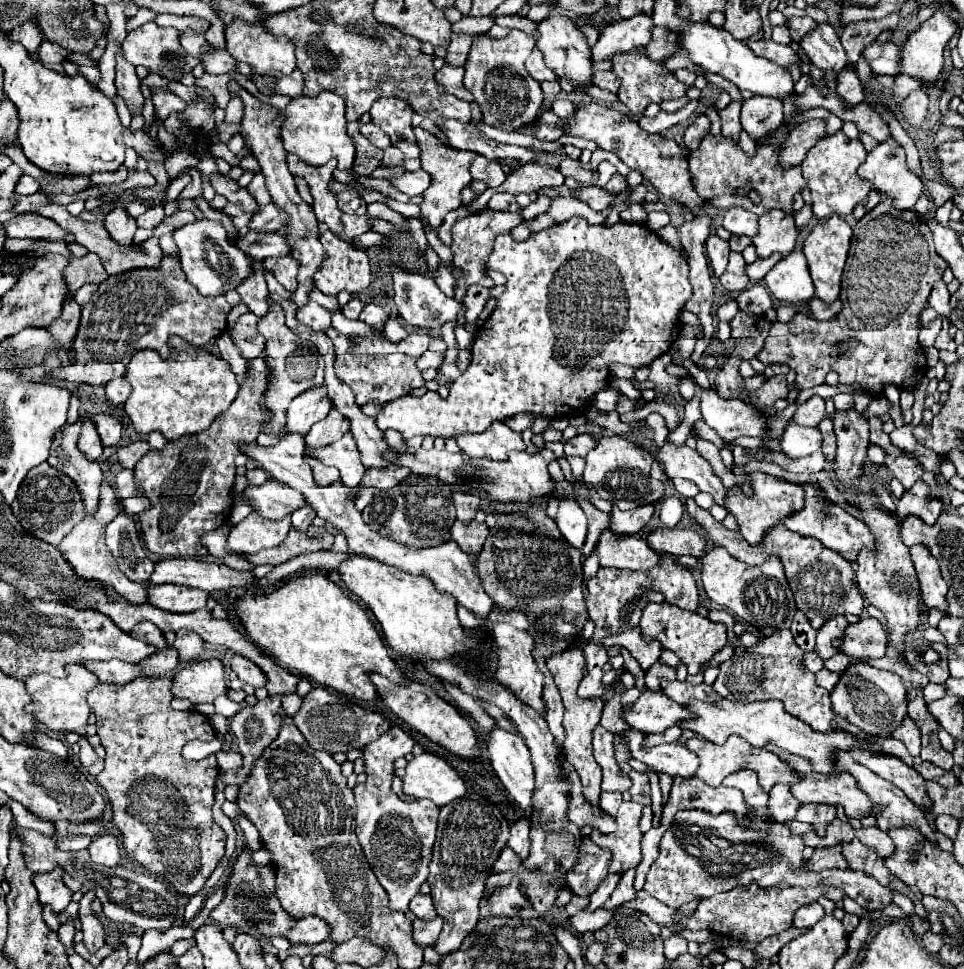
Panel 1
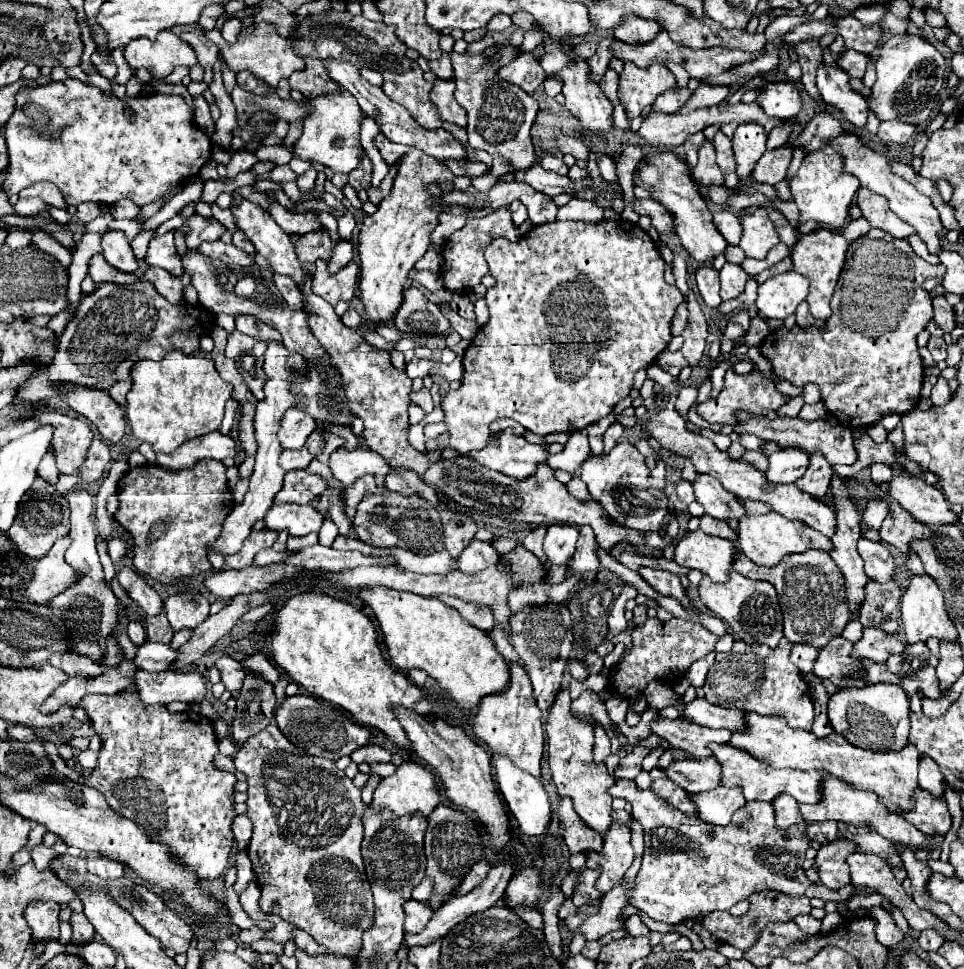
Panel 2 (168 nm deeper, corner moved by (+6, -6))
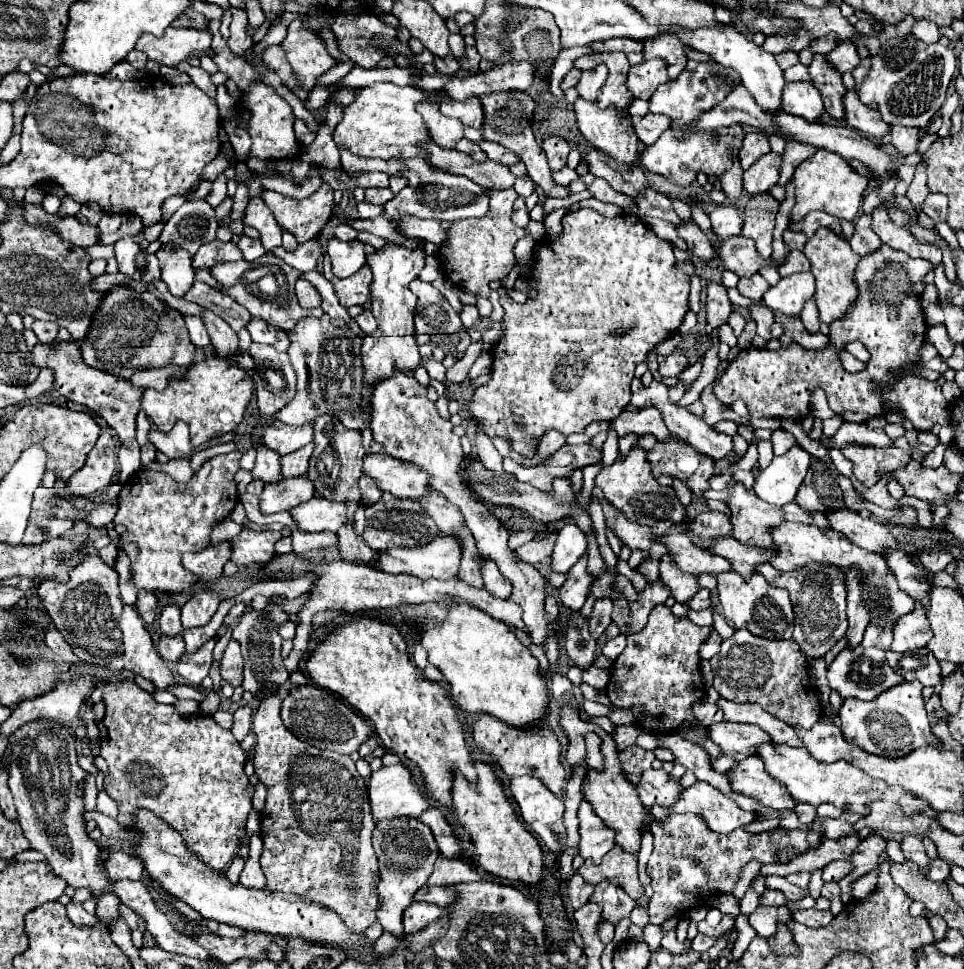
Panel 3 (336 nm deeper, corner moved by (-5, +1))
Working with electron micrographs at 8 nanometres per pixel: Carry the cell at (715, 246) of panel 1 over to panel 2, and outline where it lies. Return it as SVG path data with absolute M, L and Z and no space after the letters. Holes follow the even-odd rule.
M702 264L696 270L696 286L698 286L698 292L700 292L702 300L706 302L706 306L716 308L722 304L720 294L718 294L720 292L720 278L718 278L718 270L714 266Z

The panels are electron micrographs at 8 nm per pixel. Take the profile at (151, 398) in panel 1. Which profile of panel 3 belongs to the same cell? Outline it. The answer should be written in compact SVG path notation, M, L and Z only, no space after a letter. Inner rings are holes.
M209 357L195 363L187 371L187 379L171 379L163 391L147 389L141 401L153 425L167 433L177 421L185 421L191 431L191 445L199 447L215 437L231 433L241 421L253 395L253 381L249 373L223 357Z

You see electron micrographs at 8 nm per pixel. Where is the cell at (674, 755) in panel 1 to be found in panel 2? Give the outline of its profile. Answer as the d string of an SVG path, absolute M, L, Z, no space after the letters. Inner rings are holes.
M712 756L704 760L684 758L684 760L674 760L668 768L664 768L664 774L686 792L696 794L718 786L720 764Z

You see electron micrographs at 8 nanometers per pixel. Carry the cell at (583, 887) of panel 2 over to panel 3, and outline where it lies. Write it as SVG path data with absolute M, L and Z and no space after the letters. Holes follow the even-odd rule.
M611 881L599 883L595 887L595 893L591 895L591 901L603 909L603 919L611 921L613 925L629 917L629 913L637 905L619 885L613 885Z

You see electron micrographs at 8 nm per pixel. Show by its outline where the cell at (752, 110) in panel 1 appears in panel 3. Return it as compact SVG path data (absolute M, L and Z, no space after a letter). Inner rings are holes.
M747 133L743 139L743 149L739 151L739 165L741 169L749 169L759 157L769 153L769 139L761 133Z

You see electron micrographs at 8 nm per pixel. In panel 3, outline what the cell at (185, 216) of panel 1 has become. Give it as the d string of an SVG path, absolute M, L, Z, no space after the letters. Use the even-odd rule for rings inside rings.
M159 249L155 255L161 265L161 279L165 281L169 293L175 297L185 297L187 289L191 289L195 281L191 255L183 253L183 249Z

